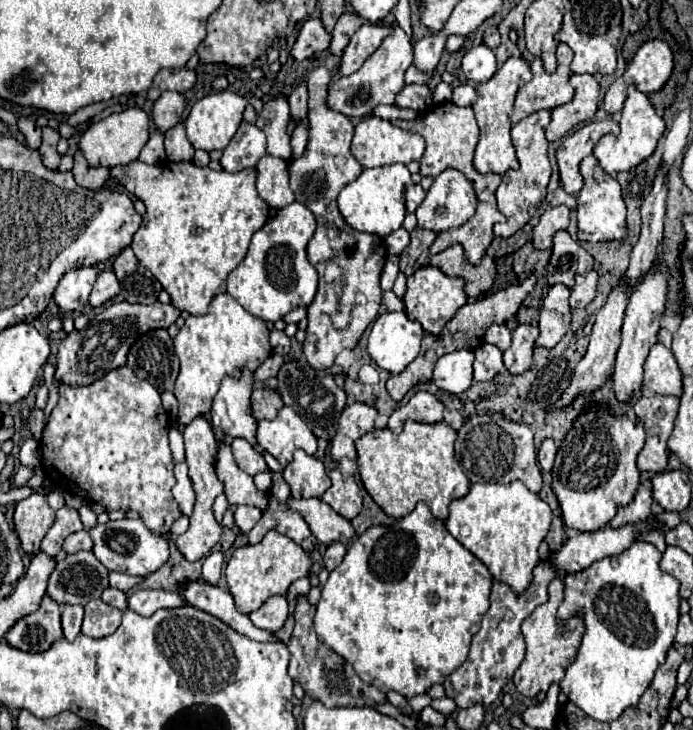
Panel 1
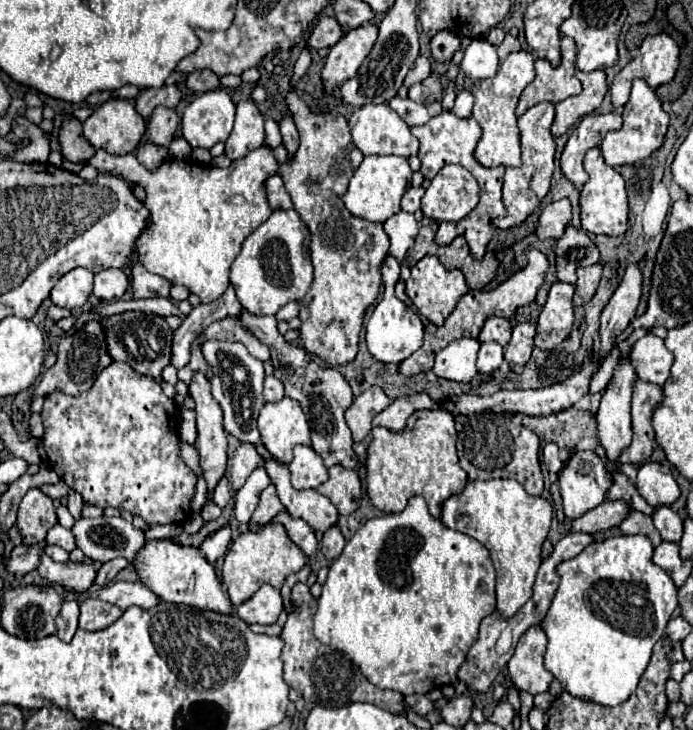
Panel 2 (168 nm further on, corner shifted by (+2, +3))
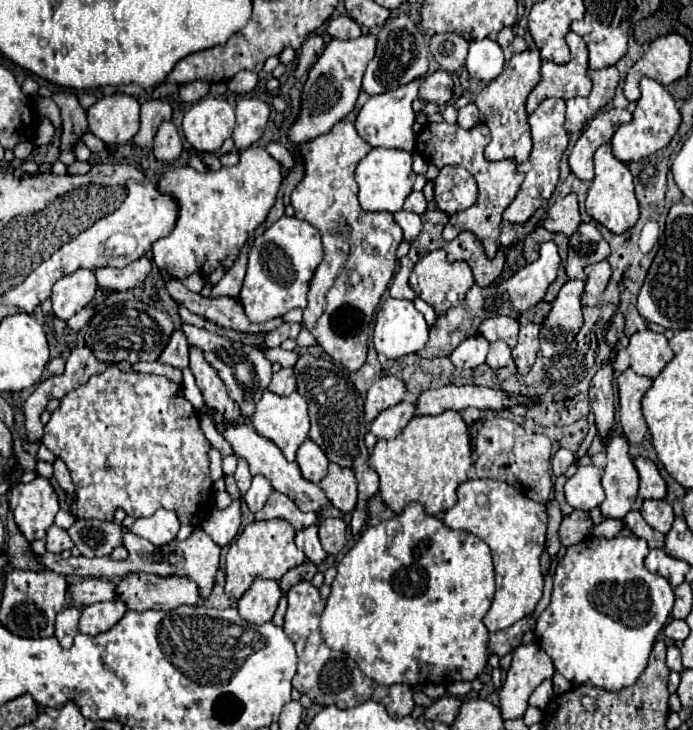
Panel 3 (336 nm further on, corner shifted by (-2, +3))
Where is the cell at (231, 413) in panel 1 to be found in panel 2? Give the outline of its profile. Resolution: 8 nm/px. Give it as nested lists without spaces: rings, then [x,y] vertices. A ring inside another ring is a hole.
[[[206,341],[202,345],[202,353],[208,361],[208,365],[214,371],[212,377],[212,397],[218,401],[222,413],[224,413],[224,431],[234,435],[240,441],[252,443],[256,447],[262,445],[256,417],[260,407],[264,405],[262,397],[262,381],[264,381],[264,367],[262,361],[252,357],[248,349],[242,343],[228,343],[228,341]],[[240,371],[244,371],[246,377],[240,377]]]

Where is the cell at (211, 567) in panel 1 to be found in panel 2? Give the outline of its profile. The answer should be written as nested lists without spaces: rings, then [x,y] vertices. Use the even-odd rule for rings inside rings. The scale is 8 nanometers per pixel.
[[[222,527],[200,545],[200,551],[206,557],[206,561],[214,565],[220,557],[224,557],[224,553],[228,551],[228,545],[230,545],[230,527]]]

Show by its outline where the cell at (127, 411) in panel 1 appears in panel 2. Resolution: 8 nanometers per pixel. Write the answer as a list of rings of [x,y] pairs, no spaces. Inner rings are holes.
[[[114,361],[108,365],[94,385],[76,397],[62,391],[54,391],[46,397],[42,409],[44,421],[44,451],[50,467],[58,477],[74,491],[78,491],[86,503],[102,509],[126,509],[132,515],[140,515],[148,525],[182,525],[190,515],[190,497],[194,495],[196,475],[178,457],[178,409],[170,397],[164,395],[162,383],[140,375],[126,363]]]

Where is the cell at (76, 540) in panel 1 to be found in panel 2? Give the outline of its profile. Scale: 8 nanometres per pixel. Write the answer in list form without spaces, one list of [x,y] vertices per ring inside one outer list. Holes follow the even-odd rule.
[[[54,525],[54,529],[50,529],[50,533],[46,535],[46,543],[48,545],[58,545],[68,553],[72,549],[76,549],[76,539],[72,535],[72,529],[64,529],[62,525]]]

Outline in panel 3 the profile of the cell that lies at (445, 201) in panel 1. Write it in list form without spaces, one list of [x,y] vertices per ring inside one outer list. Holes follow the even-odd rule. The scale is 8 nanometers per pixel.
[[[446,165],[440,169],[434,181],[434,197],[438,209],[446,211],[448,215],[458,213],[470,205],[474,205],[478,197],[476,181],[470,173],[458,165]]]

